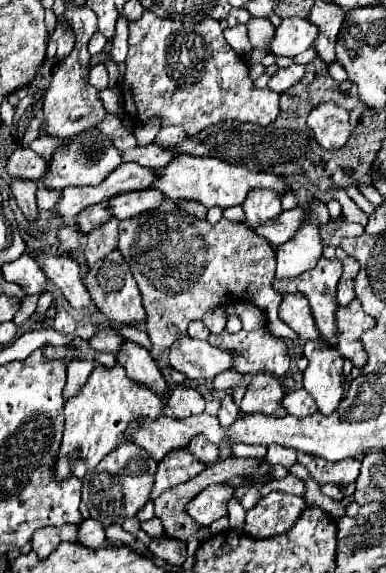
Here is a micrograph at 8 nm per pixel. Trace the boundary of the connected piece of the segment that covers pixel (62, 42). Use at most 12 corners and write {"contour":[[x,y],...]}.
{"contour":[[57,26],[51,40],[57,44],[55,58],[67,58],[73,50],[73,30]]}

